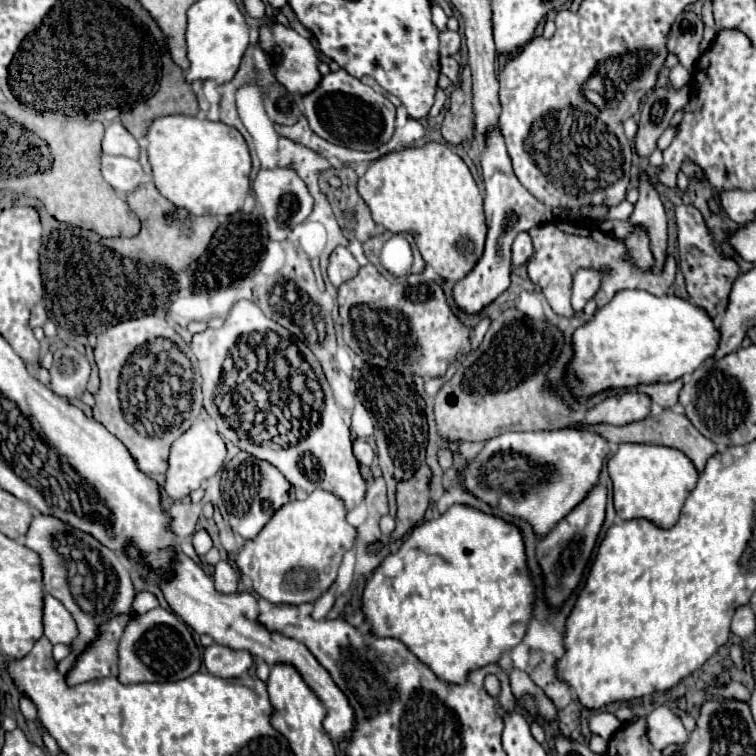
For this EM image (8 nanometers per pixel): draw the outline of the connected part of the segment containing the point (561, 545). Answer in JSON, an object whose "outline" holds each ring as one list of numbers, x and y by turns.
{"outline":[[595,484,589,494,579,502,537,546,537,558,545,576,545,596,551,606,561,606,581,580,581,574,593,552,597,534,605,520,607,490,603,484]]}

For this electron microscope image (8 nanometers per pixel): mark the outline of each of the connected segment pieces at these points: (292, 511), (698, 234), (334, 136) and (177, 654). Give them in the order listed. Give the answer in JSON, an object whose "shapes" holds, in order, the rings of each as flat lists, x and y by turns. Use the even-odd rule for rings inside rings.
{"shapes":[[[315,490,305,500,285,504,255,540,245,542,235,556,235,564,243,576,251,578,253,590,271,604,315,602,335,582,343,554,355,544,357,530,345,516,347,510,339,496]],[[677,206,675,218,677,218,677,228,679,228,679,266,685,276,687,294,691,296,695,306,703,308,711,318,715,318,727,308,729,292,739,274,739,266,733,260,723,258,715,250,715,244,711,242,711,236,705,228,703,216,695,206]],[[345,70,323,76,317,90,303,98,303,106,305,118,317,136,329,140,331,144,341,144,359,152,381,148,395,132,395,106,391,100,385,94,375,92,371,86,365,86,359,78,347,74]],[[153,608,129,620,119,646,119,682,177,682,189,678,201,668,201,652,189,626,169,610]]]}

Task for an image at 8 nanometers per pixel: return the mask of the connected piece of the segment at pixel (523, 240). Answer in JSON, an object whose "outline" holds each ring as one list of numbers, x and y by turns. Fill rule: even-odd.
{"outline":[[521,232,515,242,513,242,513,264,521,266,529,260,529,256,533,254,533,242,529,232]]}

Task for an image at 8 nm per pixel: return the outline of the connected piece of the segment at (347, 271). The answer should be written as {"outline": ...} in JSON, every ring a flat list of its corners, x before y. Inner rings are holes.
{"outline":[[337,246,331,256,329,256,329,266,327,266,327,276,333,286,341,286,343,282,351,280,359,270,357,260,345,246]]}

